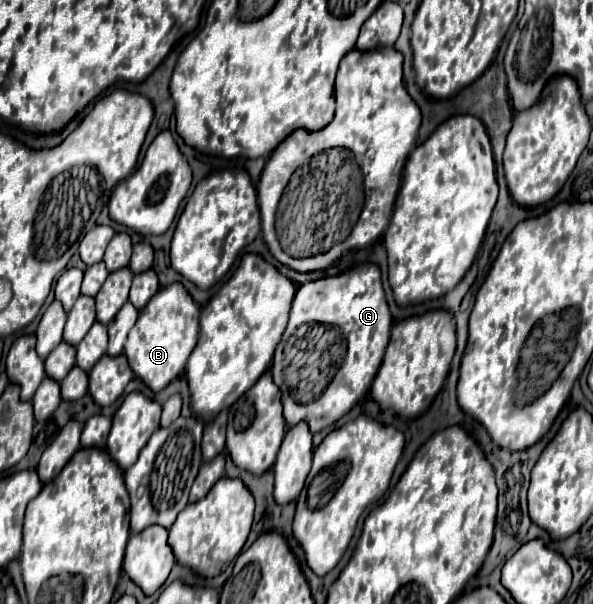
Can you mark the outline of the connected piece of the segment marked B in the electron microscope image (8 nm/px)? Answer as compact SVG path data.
M173 283L157 291L153 299L141 309L137 323L129 331L125 343L125 357L137 377L141 377L155 393L185 371L185 363L197 345L199 335L199 307L181 283Z

